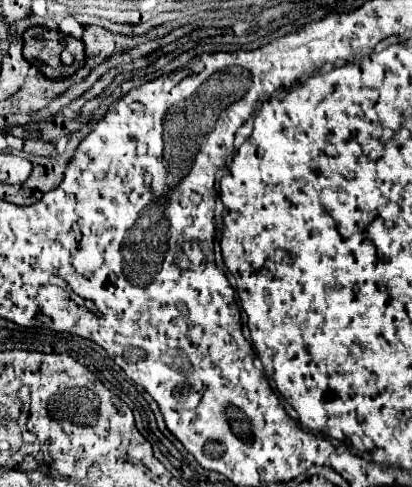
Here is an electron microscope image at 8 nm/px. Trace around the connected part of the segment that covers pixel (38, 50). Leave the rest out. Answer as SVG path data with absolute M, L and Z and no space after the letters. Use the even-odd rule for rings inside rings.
M31 27L25 31L23 41L25 59L35 65L47 79L65 79L85 65L83 43L79 39L63 35L61 31Z

